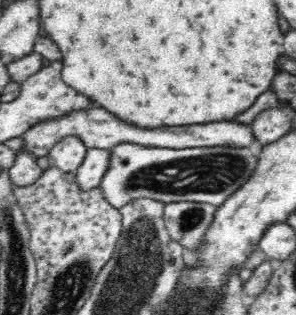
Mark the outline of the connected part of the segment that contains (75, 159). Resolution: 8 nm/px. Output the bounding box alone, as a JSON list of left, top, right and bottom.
[48,134,89,172]

